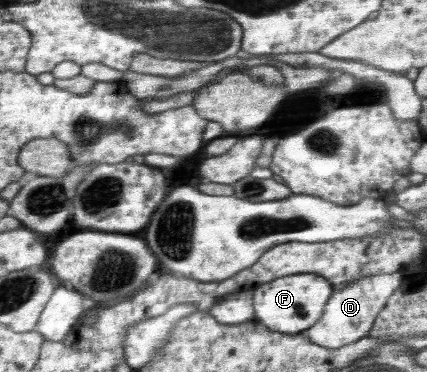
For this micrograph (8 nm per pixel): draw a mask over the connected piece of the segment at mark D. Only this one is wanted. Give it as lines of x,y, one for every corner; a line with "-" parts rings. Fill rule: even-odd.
404,268
397,273
365,275
363,279
353,279
347,287
335,288
323,309
319,322
307,328
303,334
318,346
329,349
337,349
369,336
369,331
376,323
380,311
385,307
392,293
401,285
407,273

